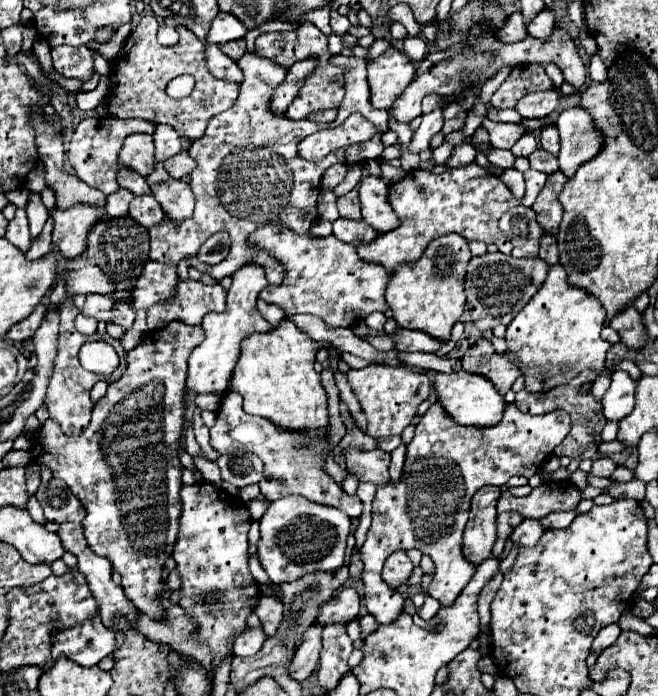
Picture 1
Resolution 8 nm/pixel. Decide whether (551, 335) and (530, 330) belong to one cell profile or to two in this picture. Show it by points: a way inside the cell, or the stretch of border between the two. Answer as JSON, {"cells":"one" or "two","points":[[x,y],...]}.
{"cells":"one","points":[[540,332]]}

